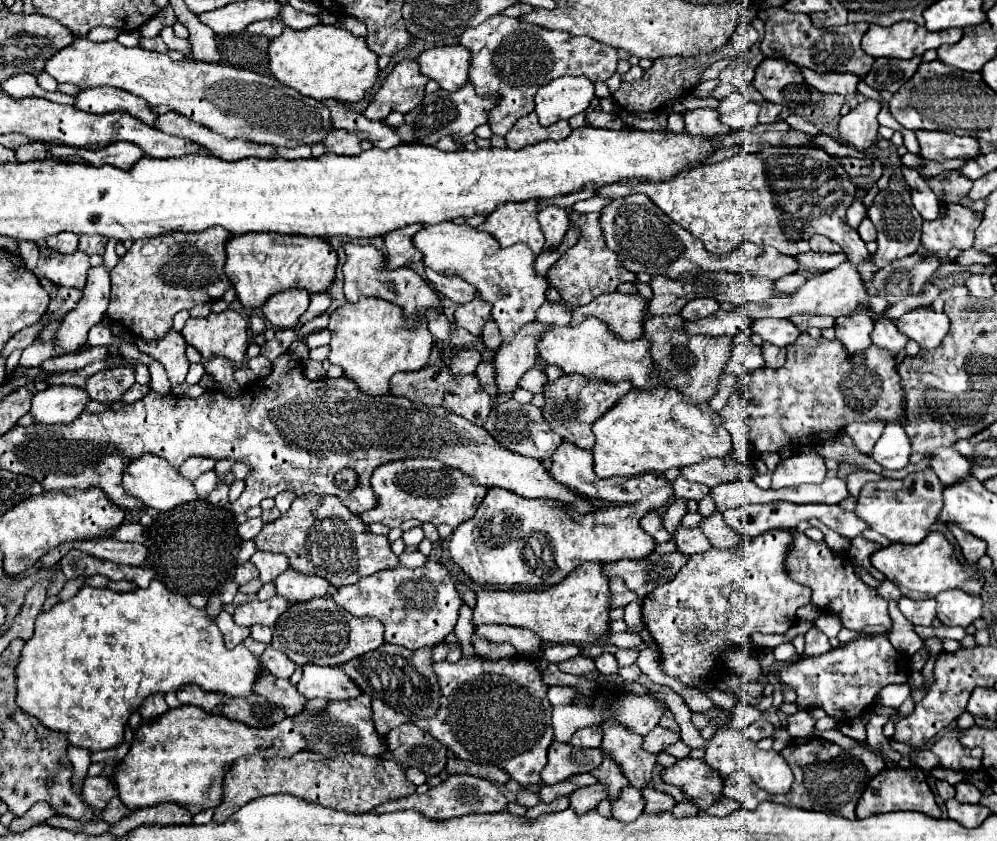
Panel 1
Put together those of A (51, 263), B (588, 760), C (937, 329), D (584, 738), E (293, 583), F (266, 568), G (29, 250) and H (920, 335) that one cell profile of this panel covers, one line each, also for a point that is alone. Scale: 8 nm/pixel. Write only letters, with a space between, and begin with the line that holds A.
A
B
C H
D
E
F
G

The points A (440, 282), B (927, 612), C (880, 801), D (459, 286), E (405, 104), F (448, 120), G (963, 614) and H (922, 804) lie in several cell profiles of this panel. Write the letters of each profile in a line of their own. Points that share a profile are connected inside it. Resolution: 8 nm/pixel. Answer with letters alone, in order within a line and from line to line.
A D
B
C H
E
F
G

